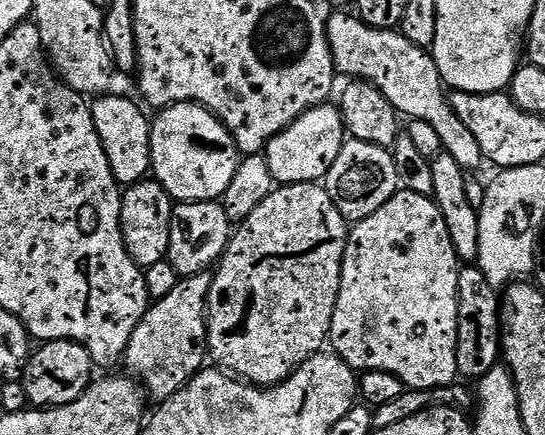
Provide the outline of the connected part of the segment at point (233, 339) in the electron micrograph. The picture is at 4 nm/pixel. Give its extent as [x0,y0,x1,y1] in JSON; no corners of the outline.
[207,183,348,387]

